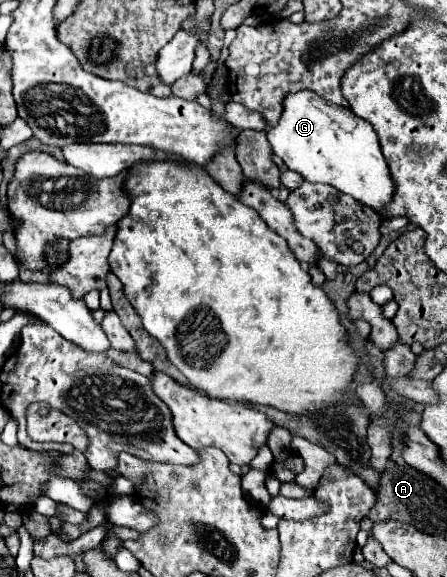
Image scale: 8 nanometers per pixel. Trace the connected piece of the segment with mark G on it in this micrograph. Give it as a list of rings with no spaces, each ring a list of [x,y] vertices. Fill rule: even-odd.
[[[296,91],[284,97],[284,111],[276,127],[268,129],[268,141],[272,145],[272,151],[284,161],[284,165],[290,171],[300,173],[306,181],[318,181],[318,183],[328,183],[336,187],[342,193],[352,195],[360,203],[366,203],[374,211],[382,211],[382,207],[392,199],[392,179],[388,175],[388,165],[386,159],[380,151],[378,135],[372,129],[372,125],[358,115],[354,115],[350,109],[330,103],[322,99],[314,91]]]

